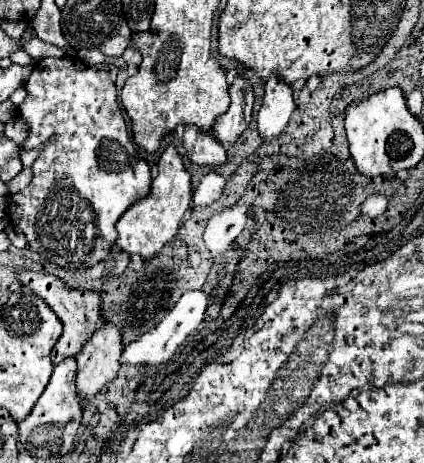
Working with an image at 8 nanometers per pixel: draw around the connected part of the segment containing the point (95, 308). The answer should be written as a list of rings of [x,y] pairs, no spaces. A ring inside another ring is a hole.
[[[17,267],[17,279],[21,281],[23,287],[29,287],[33,293],[41,295],[41,299],[45,299],[45,303],[49,303],[49,307],[55,311],[55,315],[59,315],[59,319],[63,323],[63,333],[51,351],[53,363],[59,363],[65,357],[77,355],[77,351],[81,351],[81,347],[85,345],[89,335],[93,335],[93,331],[103,321],[101,319],[101,293],[71,289],[59,277],[49,275],[49,273],[41,273],[41,271],[31,271],[27,267]]]

